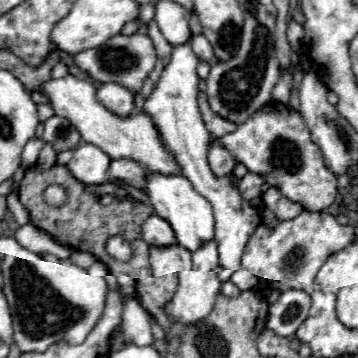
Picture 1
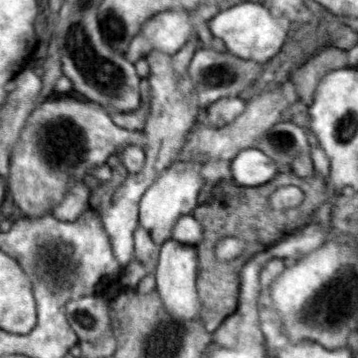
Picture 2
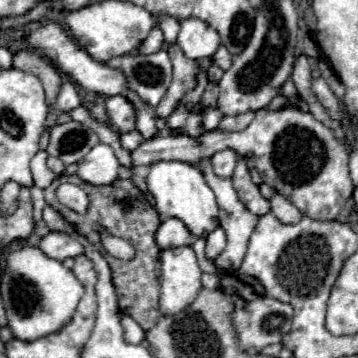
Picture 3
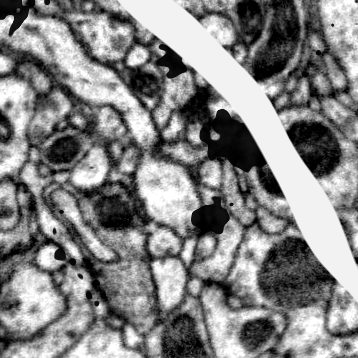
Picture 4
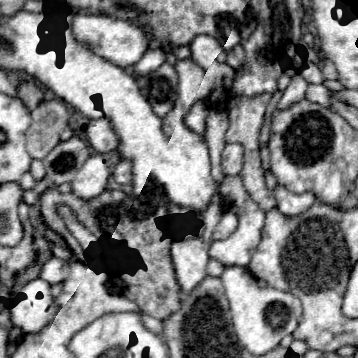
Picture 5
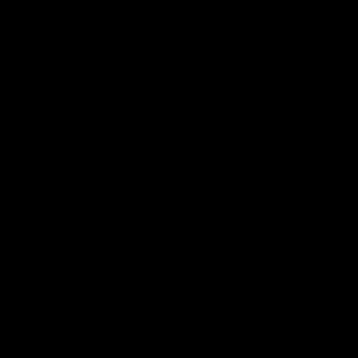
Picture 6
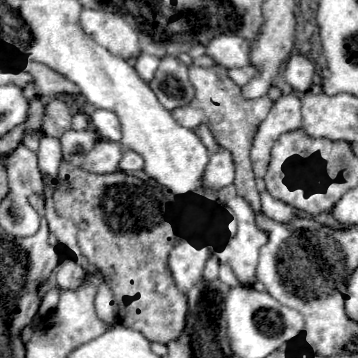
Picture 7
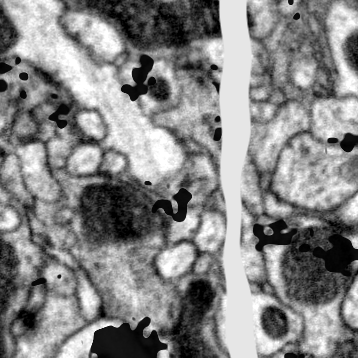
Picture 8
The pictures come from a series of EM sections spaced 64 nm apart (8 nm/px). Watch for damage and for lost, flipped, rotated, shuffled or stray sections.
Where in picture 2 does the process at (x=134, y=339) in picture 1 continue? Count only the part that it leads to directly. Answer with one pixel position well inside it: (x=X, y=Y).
(x=227, y=334)

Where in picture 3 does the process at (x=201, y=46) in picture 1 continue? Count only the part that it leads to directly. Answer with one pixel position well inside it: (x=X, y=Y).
(x=223, y=58)

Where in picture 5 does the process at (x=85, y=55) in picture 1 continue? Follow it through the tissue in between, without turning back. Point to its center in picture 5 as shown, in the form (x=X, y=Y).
(x=160, y=88)

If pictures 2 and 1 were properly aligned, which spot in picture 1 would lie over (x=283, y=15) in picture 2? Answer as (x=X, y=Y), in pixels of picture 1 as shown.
(x=53, y=13)

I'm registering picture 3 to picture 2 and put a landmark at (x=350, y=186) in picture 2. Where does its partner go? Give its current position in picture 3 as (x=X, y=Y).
(x=11, y=183)

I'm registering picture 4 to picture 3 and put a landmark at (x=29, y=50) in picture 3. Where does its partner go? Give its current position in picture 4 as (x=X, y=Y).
(x=27, y=51)

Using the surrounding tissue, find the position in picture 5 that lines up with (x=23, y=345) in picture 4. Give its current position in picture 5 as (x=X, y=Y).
(x=30, y=347)

